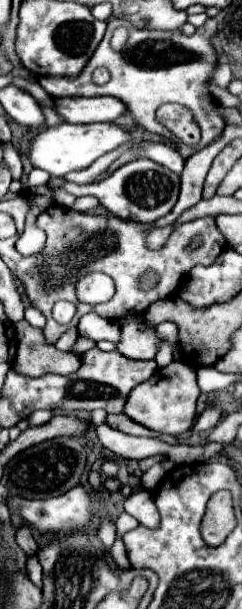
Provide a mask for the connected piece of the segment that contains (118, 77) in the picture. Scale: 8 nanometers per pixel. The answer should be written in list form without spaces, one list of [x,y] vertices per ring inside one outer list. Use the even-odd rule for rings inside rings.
[[[112,18],[112,20],[108,20],[108,30],[104,34],[104,40],[98,44],[86,70],[78,78],[46,78],[46,76],[42,76],[40,86],[54,98],[112,96],[114,94],[114,98],[120,98],[126,104],[126,108],[130,110],[136,124],[140,124],[142,128],[146,128],[150,132],[162,134],[174,142],[180,142],[180,140],[156,120],[156,110],[166,102],[184,104],[186,108],[190,108],[194,112],[194,118],[202,128],[202,138],[196,146],[190,146],[184,142],[180,142],[180,146],[178,146],[180,154],[184,158],[188,158],[194,152],[208,146],[216,138],[216,134],[222,134],[222,130],[226,126],[226,122],[220,114],[218,102],[214,102],[214,98],[208,92],[210,78],[218,66],[218,52],[214,50],[216,34],[218,34],[218,20],[216,18],[208,18],[206,24],[200,26],[192,36],[184,36],[178,30],[174,30],[174,32],[138,30],[126,20]],[[118,26],[126,26],[130,32],[130,38],[128,38],[128,44],[124,46],[124,50],[114,52],[110,48],[110,38],[112,38],[114,28],[118,28]],[[98,66],[106,66],[110,70],[112,78],[108,84],[98,86],[92,82],[92,72]],[[116,92],[120,92],[120,94],[116,94]]]

